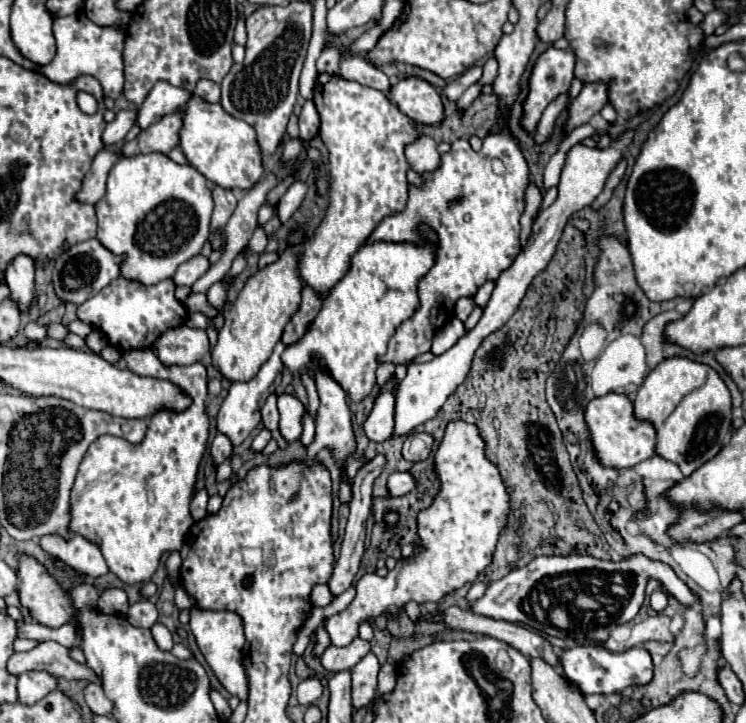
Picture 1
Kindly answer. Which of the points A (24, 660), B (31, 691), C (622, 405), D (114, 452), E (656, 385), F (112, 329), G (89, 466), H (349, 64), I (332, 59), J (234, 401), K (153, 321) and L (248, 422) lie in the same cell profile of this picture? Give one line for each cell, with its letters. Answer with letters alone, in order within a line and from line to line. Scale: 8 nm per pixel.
A
B
C
D G
E
F K
H
I
J L

